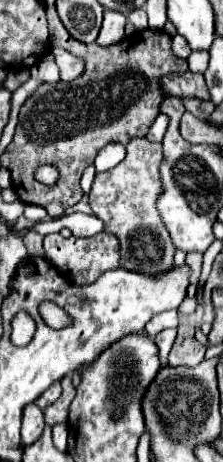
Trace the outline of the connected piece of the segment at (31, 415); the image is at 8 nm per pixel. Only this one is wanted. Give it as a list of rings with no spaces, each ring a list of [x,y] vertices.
[[[28,403],[22,413],[22,443],[32,445],[34,441],[40,439],[42,431],[44,431],[44,415],[34,403]]]

